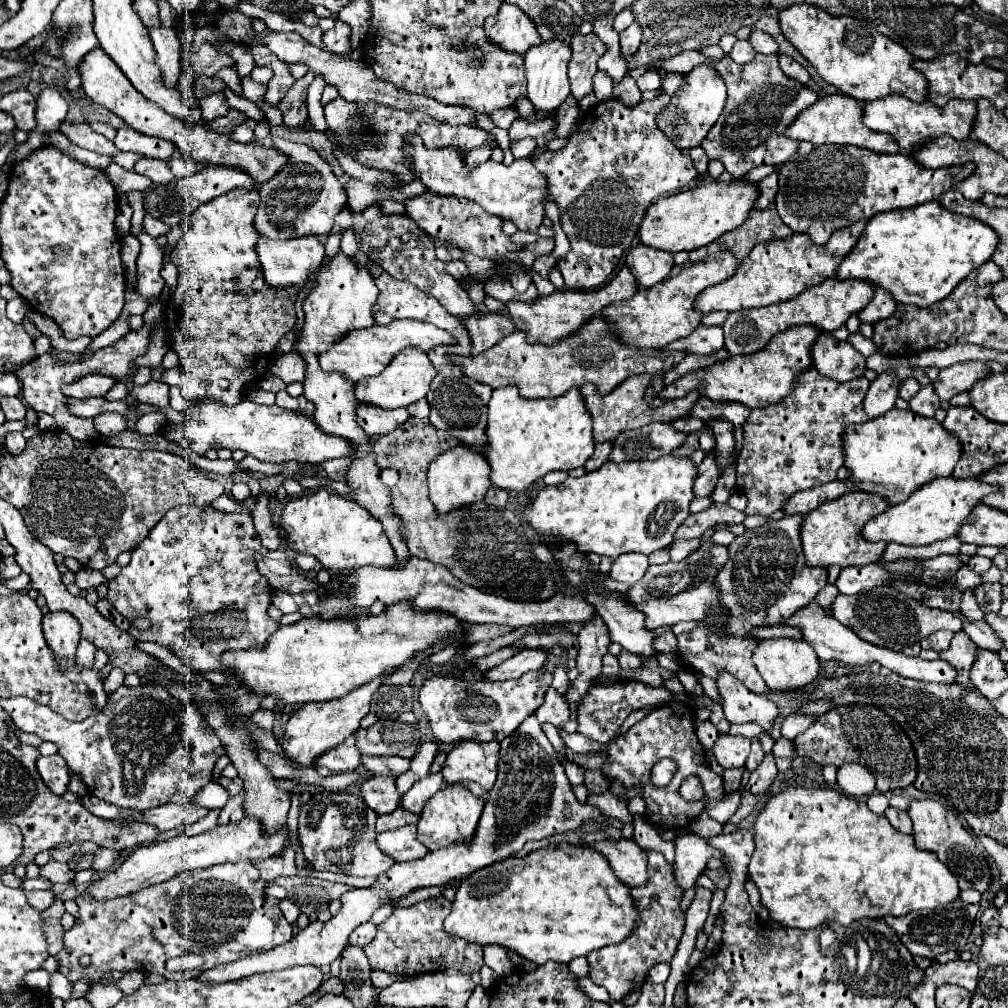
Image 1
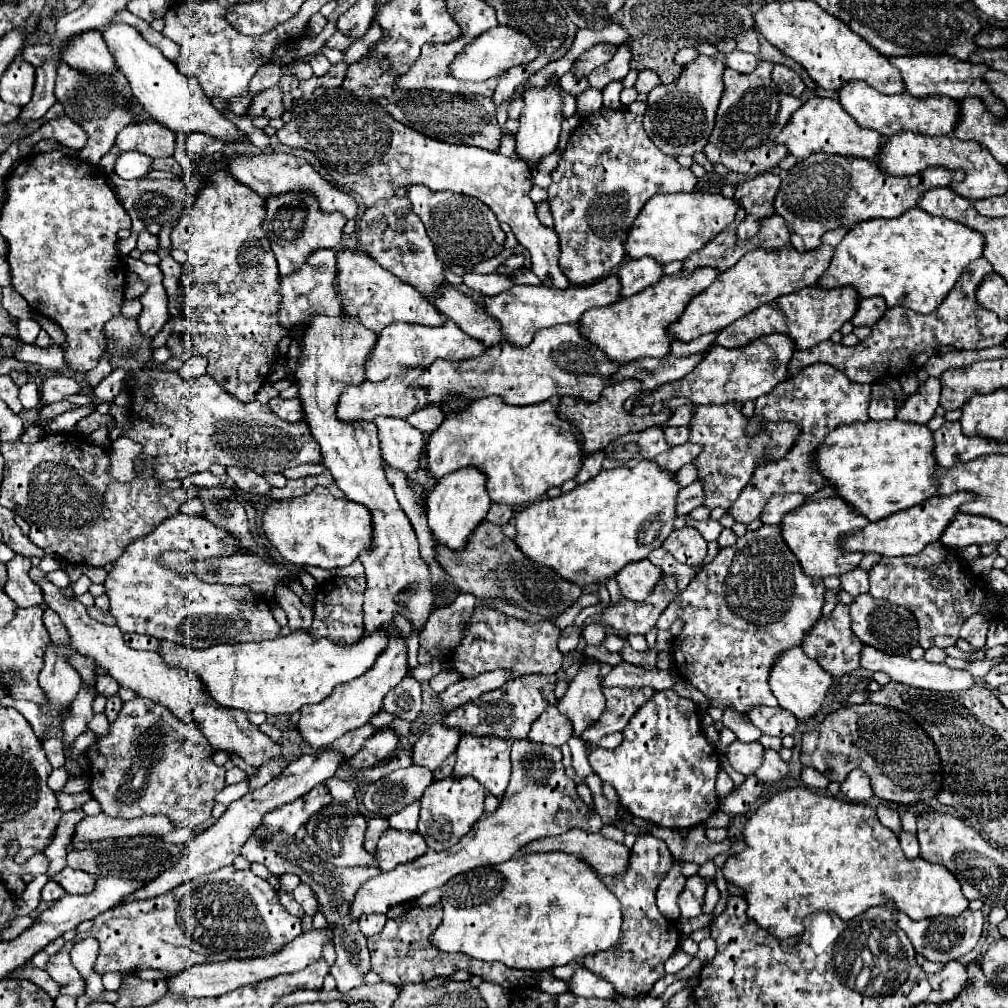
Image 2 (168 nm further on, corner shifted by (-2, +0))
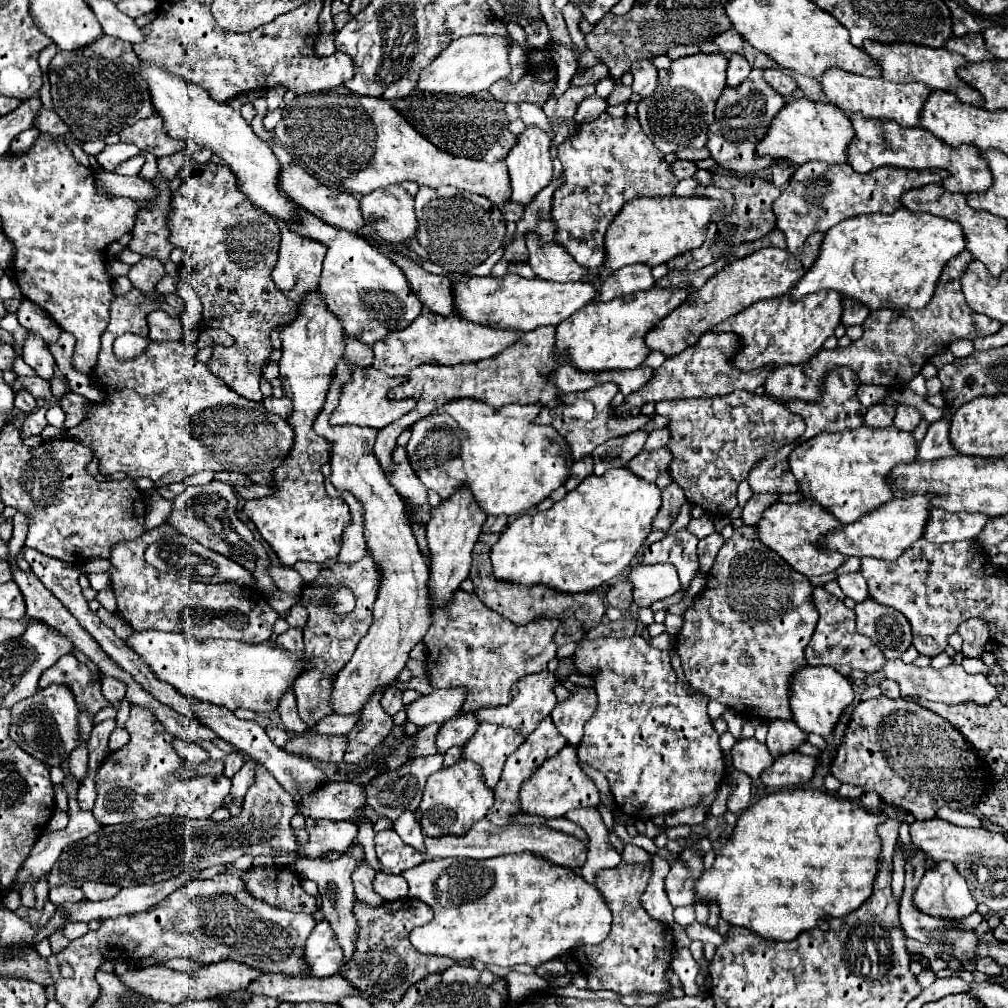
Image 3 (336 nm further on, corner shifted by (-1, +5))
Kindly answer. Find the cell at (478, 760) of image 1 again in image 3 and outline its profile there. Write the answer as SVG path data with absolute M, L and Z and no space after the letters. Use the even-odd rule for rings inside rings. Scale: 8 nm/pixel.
M481 723L477 733L465 743L463 759L475 761L483 767L485 783L493 789L501 777L507 757L525 741L515 729Z

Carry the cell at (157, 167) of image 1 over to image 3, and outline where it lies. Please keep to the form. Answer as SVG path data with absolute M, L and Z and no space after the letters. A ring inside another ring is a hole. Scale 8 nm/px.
M117 143L117 145L105 145L105 149L95 159L103 169L113 171L119 163L123 163L129 157L135 157L135 155L139 155L137 145L133 145L133 143Z

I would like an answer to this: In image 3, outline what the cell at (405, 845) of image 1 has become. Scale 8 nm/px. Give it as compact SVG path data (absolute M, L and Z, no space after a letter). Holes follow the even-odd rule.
M393 829L379 831L375 835L375 849L379 859L379 871L383 873L401 875L403 871L425 861L425 855L417 853L415 849L409 849L409 845L405 845Z

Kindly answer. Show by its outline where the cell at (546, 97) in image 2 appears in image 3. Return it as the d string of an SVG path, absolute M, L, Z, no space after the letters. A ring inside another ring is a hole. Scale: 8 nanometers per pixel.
M527 129L525 133L519 135L519 143L505 157L505 165L509 169L509 179L511 179L511 199L509 201L529 205L535 199L535 195L549 185L553 177L549 145L551 145L551 137L541 129Z

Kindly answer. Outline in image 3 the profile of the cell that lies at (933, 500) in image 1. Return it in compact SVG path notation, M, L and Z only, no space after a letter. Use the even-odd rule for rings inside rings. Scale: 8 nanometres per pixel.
M913 495L907 499L893 499L881 505L879 509L873 509L871 513L863 515L855 523L841 525L821 539L821 547L829 551L843 553L845 557L875 557L875 559L885 559L885 561L895 561L913 541L921 539L925 521L929 519L929 497L925 495Z

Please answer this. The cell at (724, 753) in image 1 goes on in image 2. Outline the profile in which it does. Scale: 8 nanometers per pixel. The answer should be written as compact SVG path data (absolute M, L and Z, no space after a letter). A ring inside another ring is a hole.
M732 742L726 750L726 758L730 762L730 766L744 774L744 776L750 776L754 774L754 770L762 764L762 754L764 754L764 746L760 742Z

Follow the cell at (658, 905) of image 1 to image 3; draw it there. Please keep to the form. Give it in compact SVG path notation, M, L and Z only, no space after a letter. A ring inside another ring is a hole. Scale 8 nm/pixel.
M621 863L621 867L603 869L597 873L595 887L605 897L607 907L613 915L613 925L609 937L591 947L577 947L575 959L579 963L581 973L587 977L587 989L599 991L609 989L619 995L631 993L669 993L667 971L671 969L671 955L673 955L673 935L669 925L661 921L653 921L645 909L641 909L639 897L645 891L649 881L649 863L629 865Z

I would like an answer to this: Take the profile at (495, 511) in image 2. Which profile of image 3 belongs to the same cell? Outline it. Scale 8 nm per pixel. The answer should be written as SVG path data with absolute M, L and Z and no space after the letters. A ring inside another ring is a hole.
M487 517L483 525L483 533L503 533L507 523L509 523L507 517Z

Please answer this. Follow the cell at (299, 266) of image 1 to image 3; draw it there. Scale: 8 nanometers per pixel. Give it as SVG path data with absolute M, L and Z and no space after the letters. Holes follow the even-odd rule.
M309 293L297 319L281 329L283 357L279 361L279 379L283 393L293 401L293 413L287 423L293 427L295 443L289 457L273 471L273 495L245 501L243 513L255 523L261 537L275 551L281 565L293 567L297 561L325 563L339 555L343 529L349 525L349 505L343 499L333 499L325 493L325 478L321 466L331 457L331 443L313 431L313 421L323 409L329 383L335 375L335 365L345 351L341 341L341 321L321 305L321 293Z

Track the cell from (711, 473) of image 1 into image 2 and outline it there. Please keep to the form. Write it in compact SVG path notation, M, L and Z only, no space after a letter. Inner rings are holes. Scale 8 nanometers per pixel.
M696 480L688 488L682 488L682 494L678 494L678 514L688 514L702 502L704 502L704 484Z

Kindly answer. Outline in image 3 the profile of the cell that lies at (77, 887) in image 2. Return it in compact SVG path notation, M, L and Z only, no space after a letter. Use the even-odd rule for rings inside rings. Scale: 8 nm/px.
M85 883L81 889L85 891L85 897L89 901L111 899L111 897L115 897L121 891L117 885L107 885L107 883Z

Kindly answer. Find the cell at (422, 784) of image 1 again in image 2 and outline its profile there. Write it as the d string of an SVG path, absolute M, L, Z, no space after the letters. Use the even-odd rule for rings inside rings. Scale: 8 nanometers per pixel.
M414 800L404 810L390 816L390 826L396 830L412 830L414 832L416 824L418 824L418 810L420 810L420 800Z

